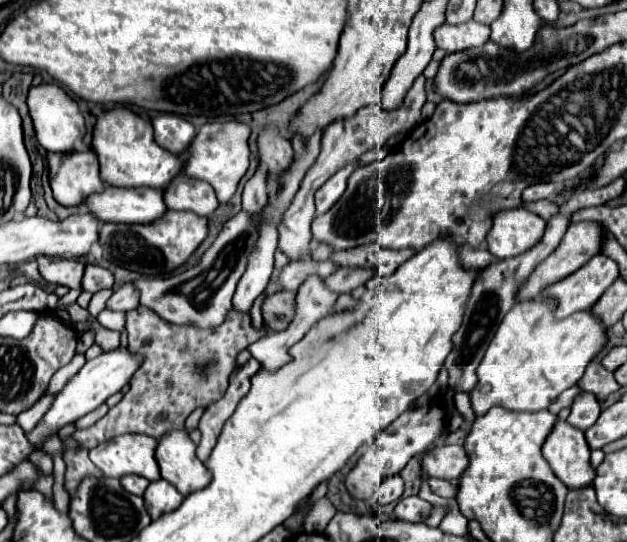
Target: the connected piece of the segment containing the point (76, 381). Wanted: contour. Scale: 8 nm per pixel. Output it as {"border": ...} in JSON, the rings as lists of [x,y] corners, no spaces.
{"border":[[[119,346],[115,350],[109,350],[109,352],[103,352],[103,354],[99,354],[93,360],[87,360],[87,364],[81,368],[81,372],[57,394],[51,410],[43,416],[43,420],[31,432],[27,432],[29,434],[29,442],[33,442],[35,448],[41,448],[43,440],[51,432],[57,432],[59,428],[79,420],[87,412],[91,412],[97,406],[101,406],[109,396],[119,392],[131,380],[131,376],[137,372],[141,362],[143,362],[141,354],[133,354],[129,348],[123,348],[123,346]]]}

